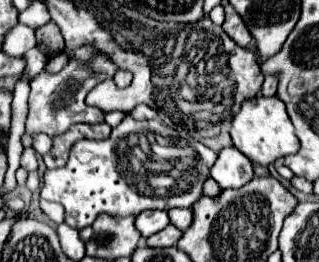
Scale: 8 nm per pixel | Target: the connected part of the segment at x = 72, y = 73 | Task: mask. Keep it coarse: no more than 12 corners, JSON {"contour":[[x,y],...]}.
{"contour":[[93,44],[65,48],[61,72],[31,80],[27,128],[59,136],[105,112],[87,94],[119,70]]}

